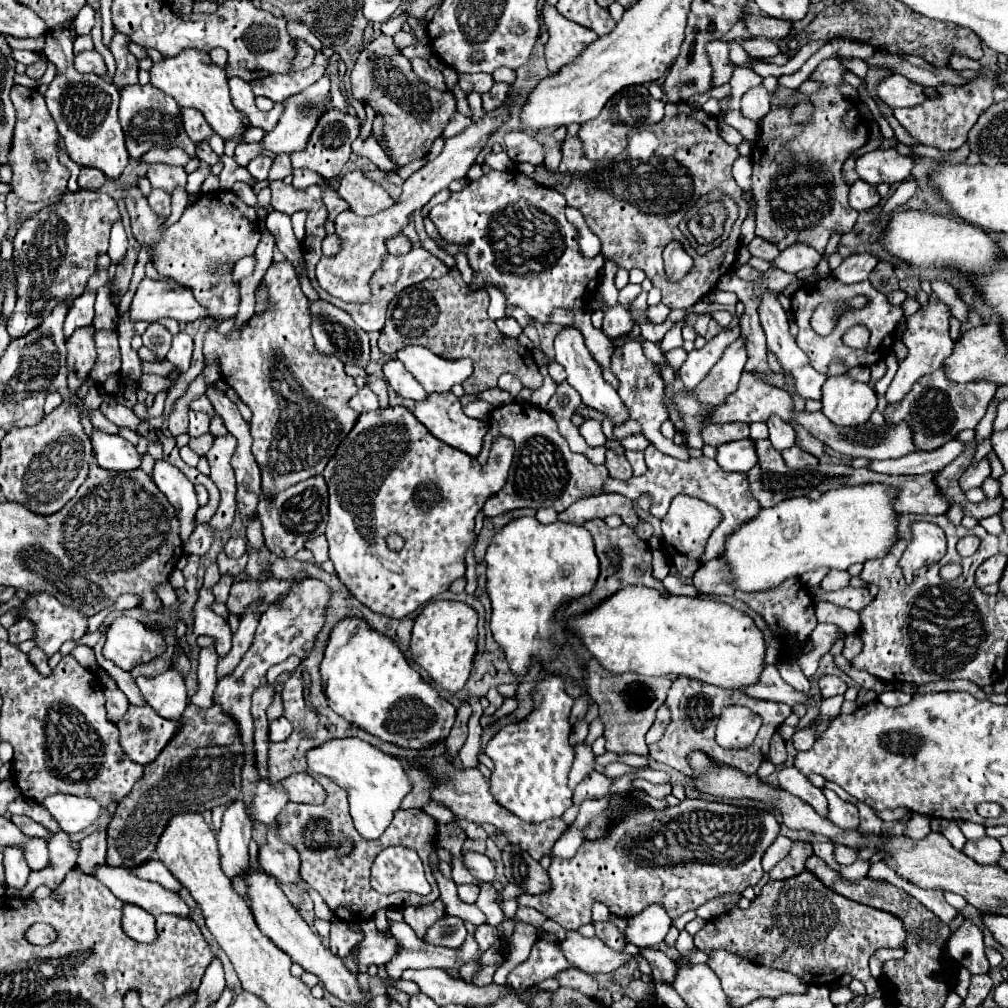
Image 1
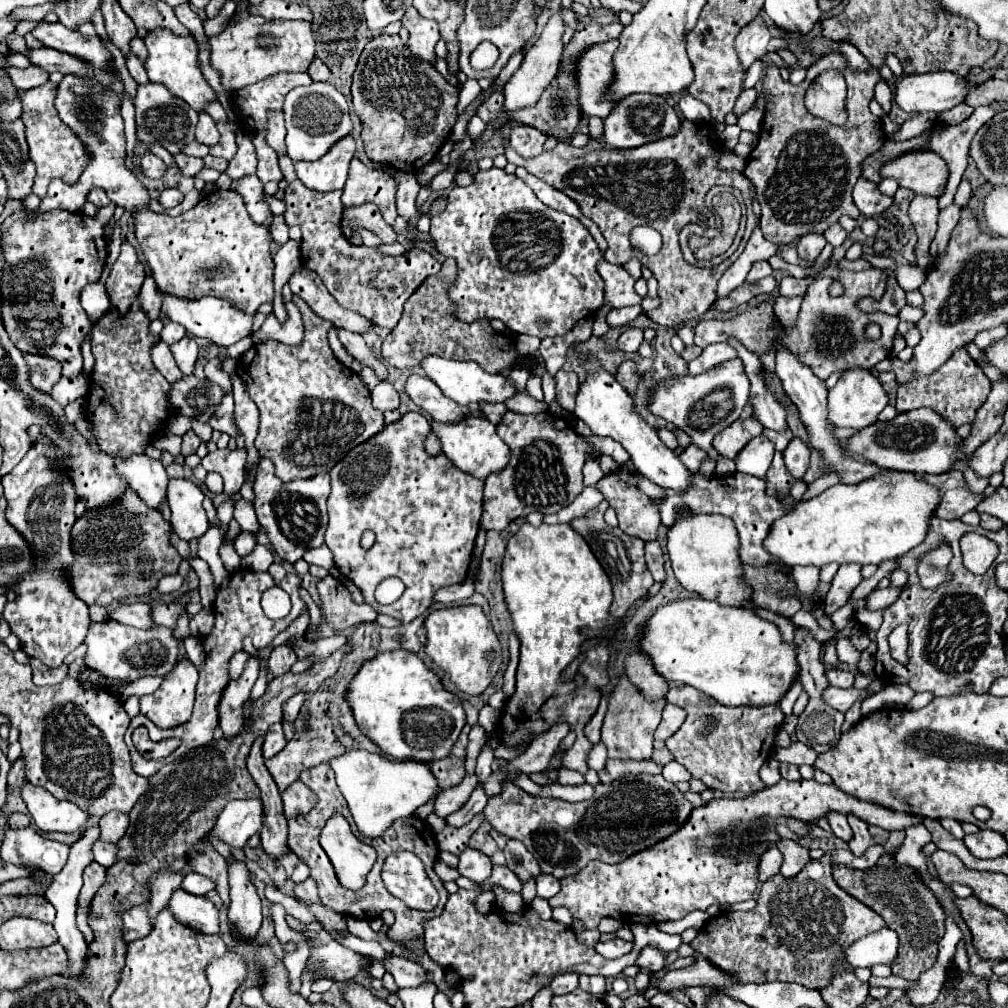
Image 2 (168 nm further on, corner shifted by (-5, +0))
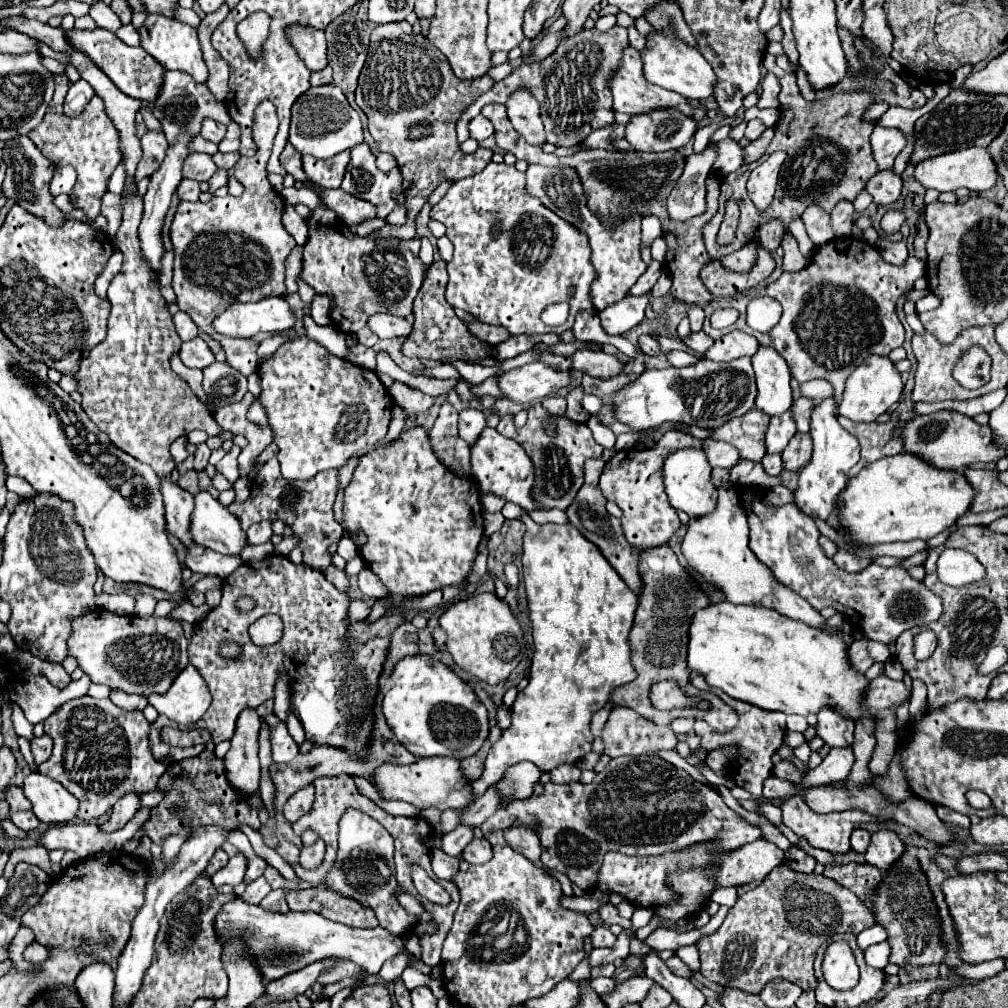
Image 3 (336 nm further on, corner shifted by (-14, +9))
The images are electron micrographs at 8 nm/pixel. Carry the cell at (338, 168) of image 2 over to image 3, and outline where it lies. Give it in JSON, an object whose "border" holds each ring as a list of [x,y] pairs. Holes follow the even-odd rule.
{"border":[[[348,151],[338,153],[332,159],[314,159],[310,155],[302,157],[302,169],[304,169],[306,177],[324,189],[340,187],[346,165],[348,165]]]}

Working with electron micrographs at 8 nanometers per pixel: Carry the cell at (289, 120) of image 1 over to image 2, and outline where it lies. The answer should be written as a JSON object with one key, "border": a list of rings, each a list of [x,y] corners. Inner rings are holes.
{"border":[[[313,82],[311,86],[293,88],[285,98],[285,128],[287,128],[287,156],[291,160],[319,160],[329,148],[331,142],[343,138],[351,132],[351,118],[347,102],[341,92],[329,82]]]}

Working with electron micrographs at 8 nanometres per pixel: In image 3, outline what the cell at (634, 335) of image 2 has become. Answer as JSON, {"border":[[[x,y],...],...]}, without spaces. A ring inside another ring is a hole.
{"border":[[[640,335],[638,339],[638,347],[644,355],[660,355],[662,349],[660,349],[660,343],[652,337],[652,335]]]}

